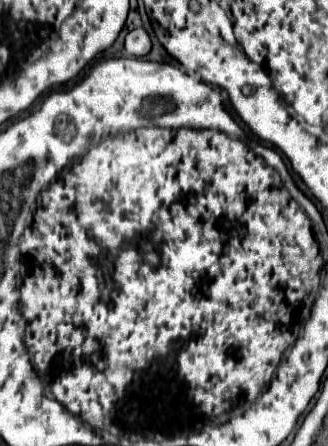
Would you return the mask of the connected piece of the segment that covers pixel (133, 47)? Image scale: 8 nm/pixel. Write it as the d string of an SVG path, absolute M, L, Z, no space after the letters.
M135 28L135 30L131 30L127 34L127 38L125 38L125 50L131 56L145 56L145 54L149 54L151 40L149 40L149 34L145 32L145 28Z

